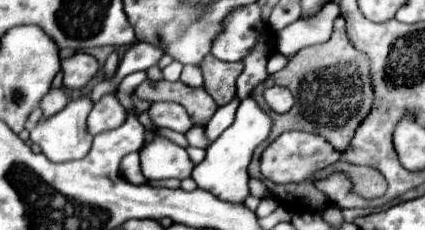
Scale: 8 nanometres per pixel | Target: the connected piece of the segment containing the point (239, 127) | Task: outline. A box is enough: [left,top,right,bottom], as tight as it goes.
[192,96,272,202]

